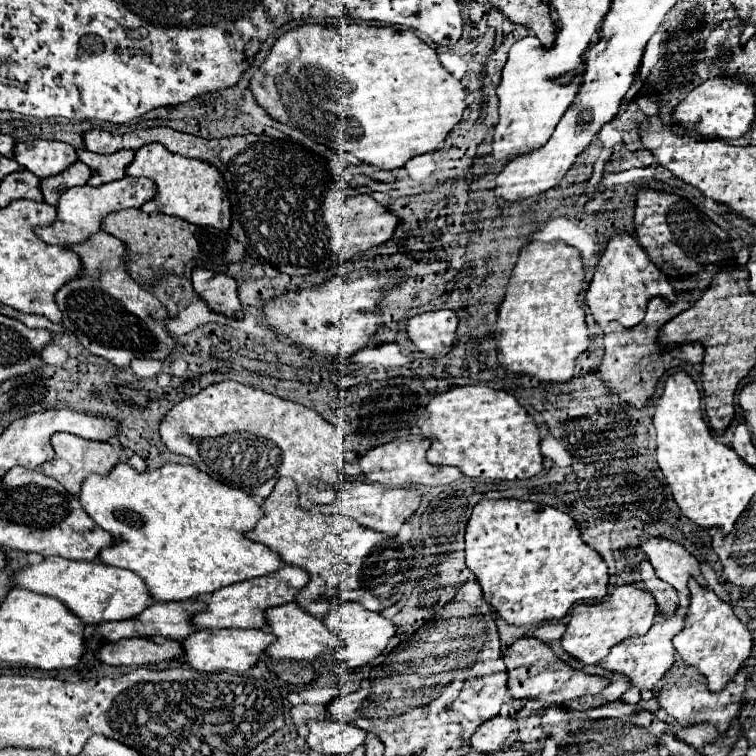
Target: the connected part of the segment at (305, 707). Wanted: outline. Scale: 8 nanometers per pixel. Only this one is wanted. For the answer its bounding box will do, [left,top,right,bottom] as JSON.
[291,704,327,736]

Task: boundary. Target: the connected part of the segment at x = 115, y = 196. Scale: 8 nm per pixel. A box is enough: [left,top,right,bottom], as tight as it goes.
[33,176,155,246]

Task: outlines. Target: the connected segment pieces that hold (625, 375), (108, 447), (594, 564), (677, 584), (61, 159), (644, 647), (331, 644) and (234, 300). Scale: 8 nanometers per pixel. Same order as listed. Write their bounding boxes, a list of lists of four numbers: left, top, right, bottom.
[[597,294,703,408],[41,434,147,496],[465,498,609,626],[639,538,701,594],[15,140,77,178],[599,606,687,690],[265,602,341,662],[193,268,241,318]]

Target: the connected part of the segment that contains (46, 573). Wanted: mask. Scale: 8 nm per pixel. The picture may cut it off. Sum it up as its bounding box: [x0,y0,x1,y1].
[15,556,155,624]

